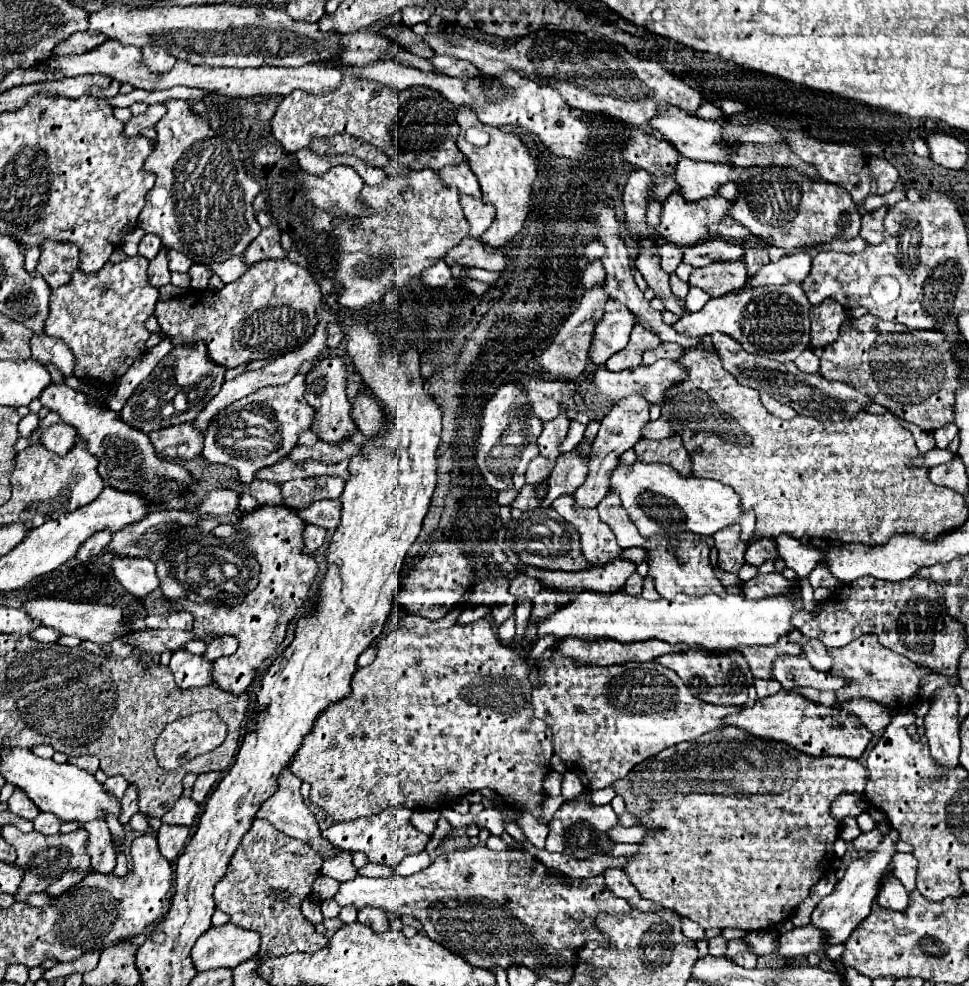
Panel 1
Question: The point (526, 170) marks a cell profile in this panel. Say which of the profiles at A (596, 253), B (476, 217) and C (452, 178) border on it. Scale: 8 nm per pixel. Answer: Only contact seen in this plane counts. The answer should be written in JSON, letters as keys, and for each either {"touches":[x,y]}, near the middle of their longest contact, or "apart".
{"A":"apart","B":{"touches":[493,218]},"C":{"touches":[476,176]}}

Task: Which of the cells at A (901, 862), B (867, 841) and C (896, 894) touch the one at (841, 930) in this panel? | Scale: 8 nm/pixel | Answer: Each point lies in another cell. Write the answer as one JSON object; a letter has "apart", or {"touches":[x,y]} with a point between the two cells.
{"A":{"touches":[891,862]},"B":{"touches":[877,845]},"C":{"touches":[880,883]}}

